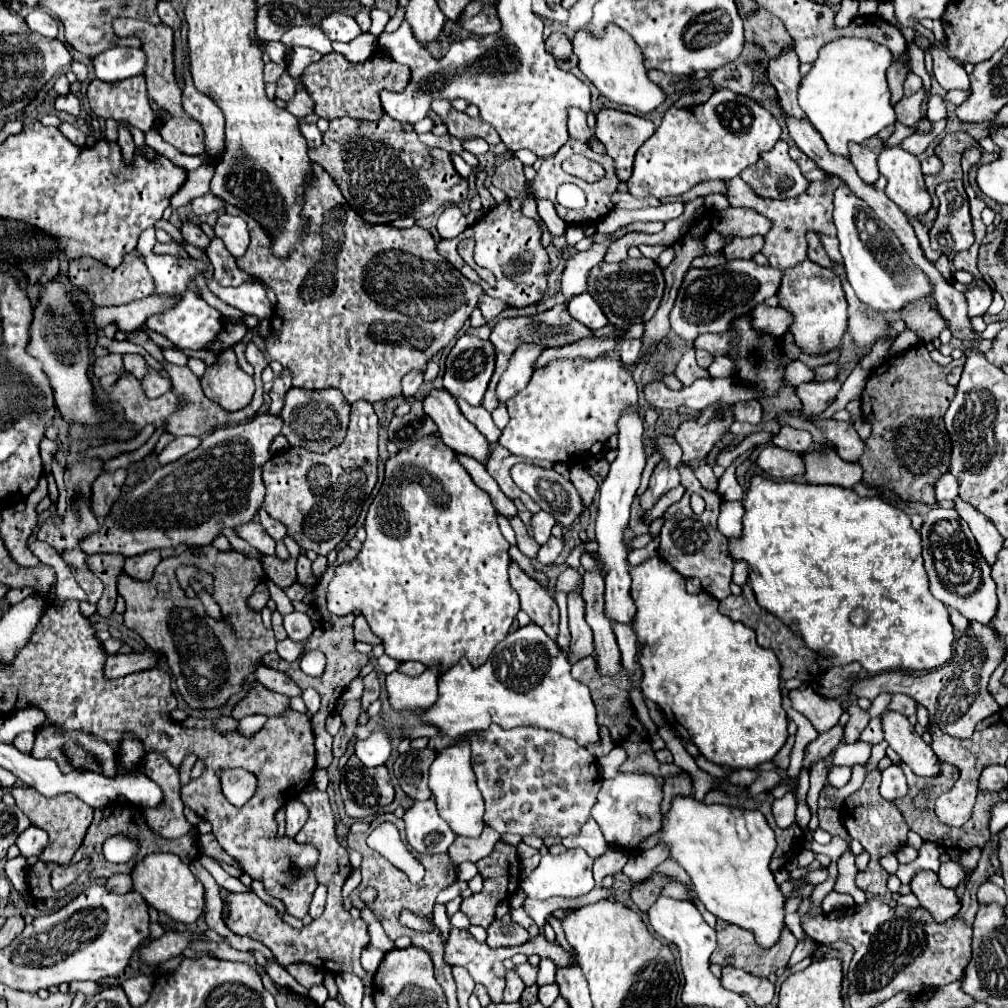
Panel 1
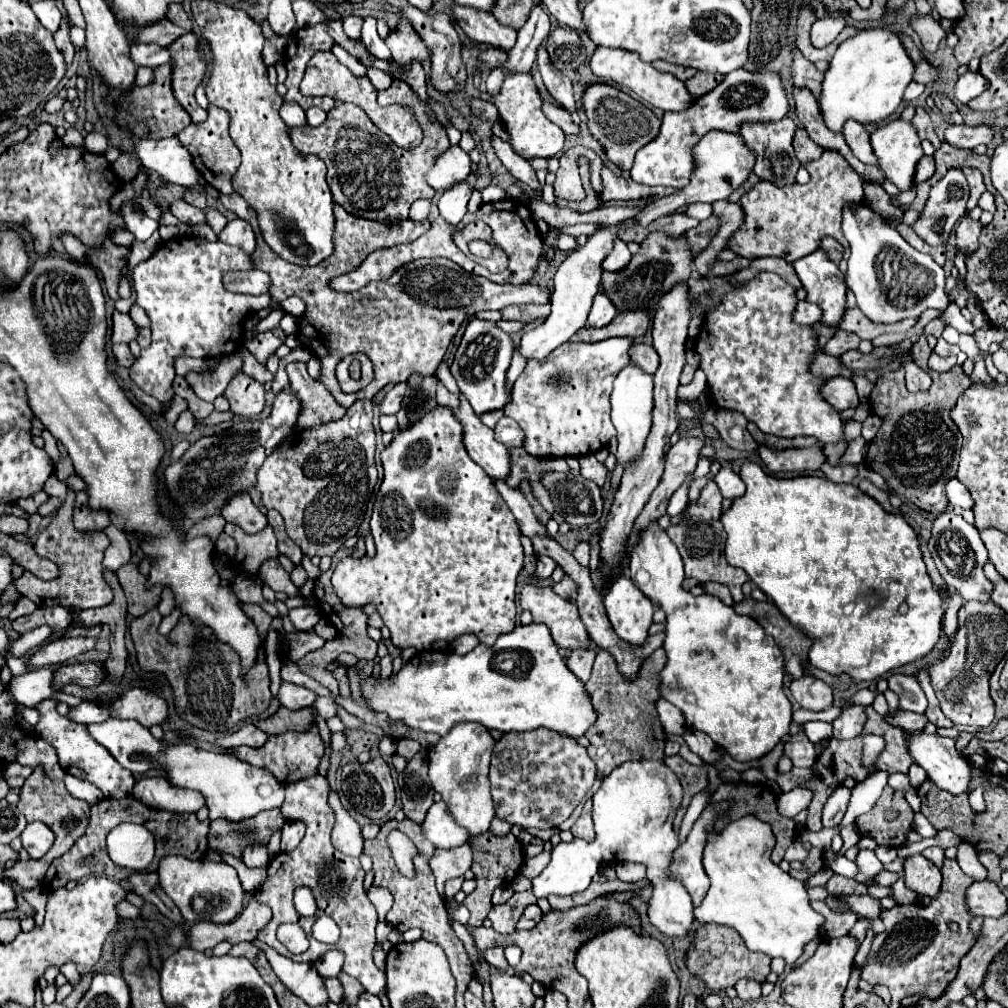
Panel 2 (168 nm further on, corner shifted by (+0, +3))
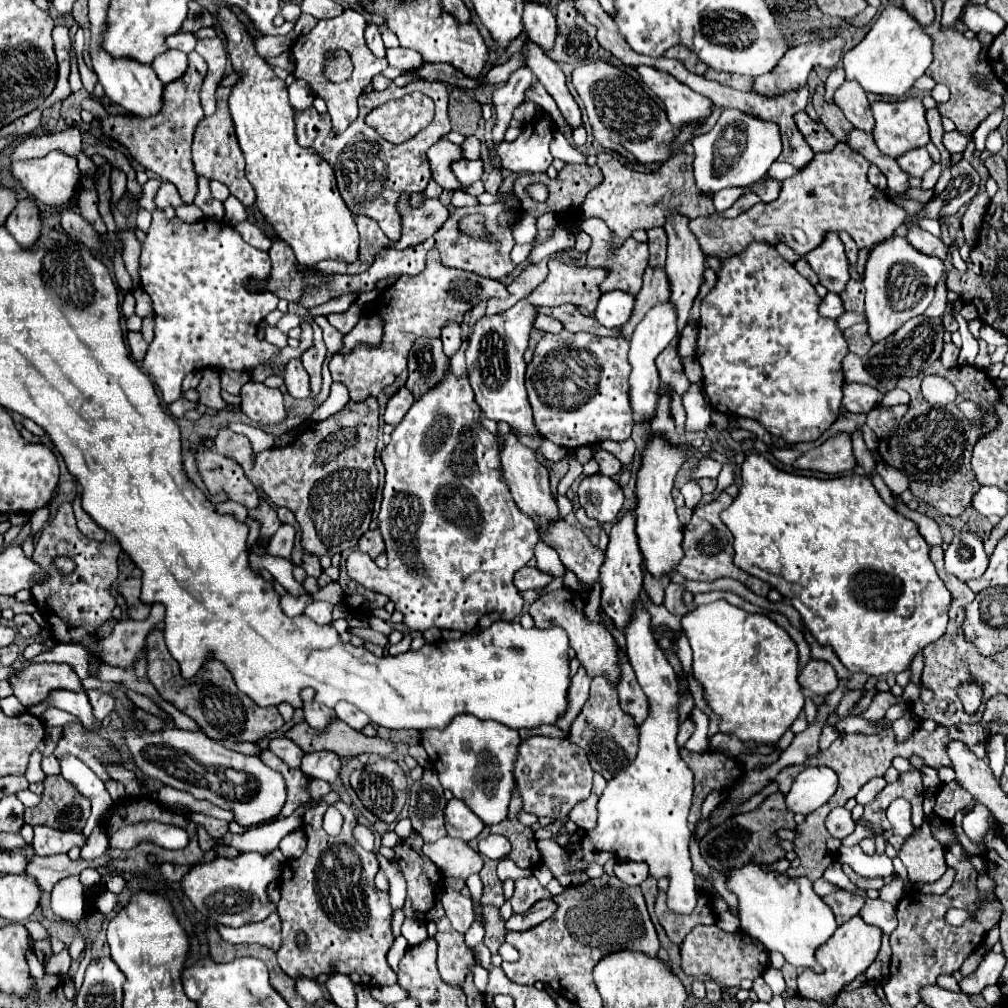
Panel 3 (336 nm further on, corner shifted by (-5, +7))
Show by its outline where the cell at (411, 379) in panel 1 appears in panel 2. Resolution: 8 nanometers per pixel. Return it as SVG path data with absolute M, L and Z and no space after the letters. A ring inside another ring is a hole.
M397 383L387 395L385 399L381 401L381 415L395 415L401 407L401 401L403 401L403 395L405 395L405 389L407 385L405 383Z

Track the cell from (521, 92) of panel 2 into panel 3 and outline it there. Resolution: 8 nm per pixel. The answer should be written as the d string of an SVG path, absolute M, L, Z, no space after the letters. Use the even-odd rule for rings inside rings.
M546 115L526 123L514 141L502 141L502 145L498 145L502 169L512 173L546 173L552 163L548 147L556 131L558 127Z

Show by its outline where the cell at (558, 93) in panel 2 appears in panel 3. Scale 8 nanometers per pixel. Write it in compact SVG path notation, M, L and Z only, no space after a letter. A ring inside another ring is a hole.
M526 3L522 25L524 25L524 33L528 33L528 39L534 41L538 47L542 47L544 53L548 53L554 47L554 39L558 33L556 17L550 13L546 5Z

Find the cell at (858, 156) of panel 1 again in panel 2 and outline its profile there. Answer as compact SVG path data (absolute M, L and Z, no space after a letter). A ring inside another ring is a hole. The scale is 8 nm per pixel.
M847 119L845 125L843 125L843 135L845 135L845 141L851 147L853 155L859 161L877 165L877 159L873 157L873 149L871 149L871 143L869 143L869 133L865 131L865 127L859 121Z

